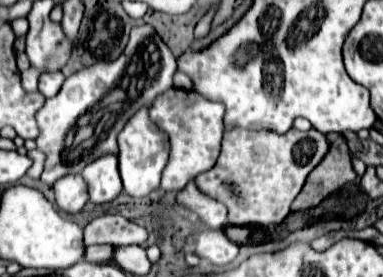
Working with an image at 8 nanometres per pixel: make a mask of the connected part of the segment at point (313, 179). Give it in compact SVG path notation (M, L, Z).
M339 133L327 135L329 139L329 153L325 159L309 173L303 191L293 201L291 211L307 211L317 207L329 195L341 191L347 183L355 181L355 169L351 163L349 147Z

